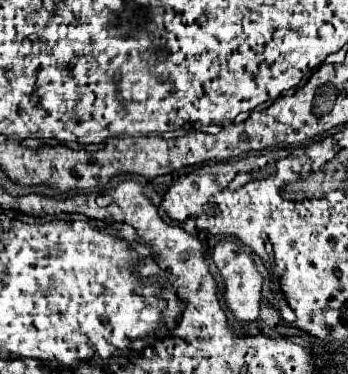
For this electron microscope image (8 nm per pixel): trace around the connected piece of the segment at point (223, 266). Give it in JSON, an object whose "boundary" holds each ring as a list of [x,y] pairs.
{"boundary":[[[232,242],[216,244],[214,264],[224,282],[224,300],[228,310],[240,322],[258,320],[262,276],[246,252],[236,252]]]}

